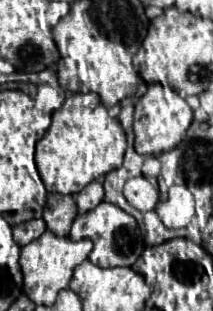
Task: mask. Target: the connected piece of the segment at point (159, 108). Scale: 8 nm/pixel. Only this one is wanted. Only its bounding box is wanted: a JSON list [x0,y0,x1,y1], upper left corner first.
[132,83,192,155]

